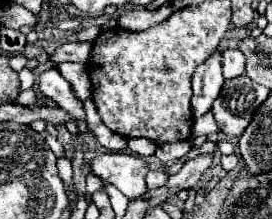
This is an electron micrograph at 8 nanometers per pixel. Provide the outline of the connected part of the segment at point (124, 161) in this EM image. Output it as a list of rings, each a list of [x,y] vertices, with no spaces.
[[[105,153],[91,159],[91,173],[103,179],[103,183],[115,185],[129,199],[147,193],[147,171],[147,163],[141,157],[129,153]]]

